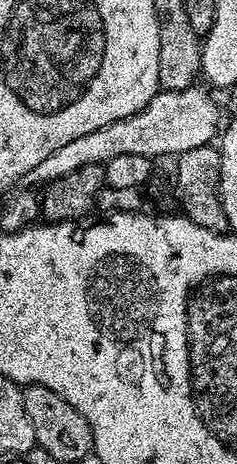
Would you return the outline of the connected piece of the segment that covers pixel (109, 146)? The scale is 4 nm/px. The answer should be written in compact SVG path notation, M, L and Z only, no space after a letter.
M196 84L183 89L183 91L158 91L151 102L143 111L120 119L119 122L108 123L64 146L59 146L55 154L47 154L39 166L27 170L24 183L29 186L41 184L48 186L52 180L63 178L63 174L72 174L79 170L79 166L88 164L104 165L111 158L119 154L143 154L150 158L157 156L170 156L176 158L182 152L193 150L198 146L212 143L218 135L221 121L219 122L219 110L212 96Z

